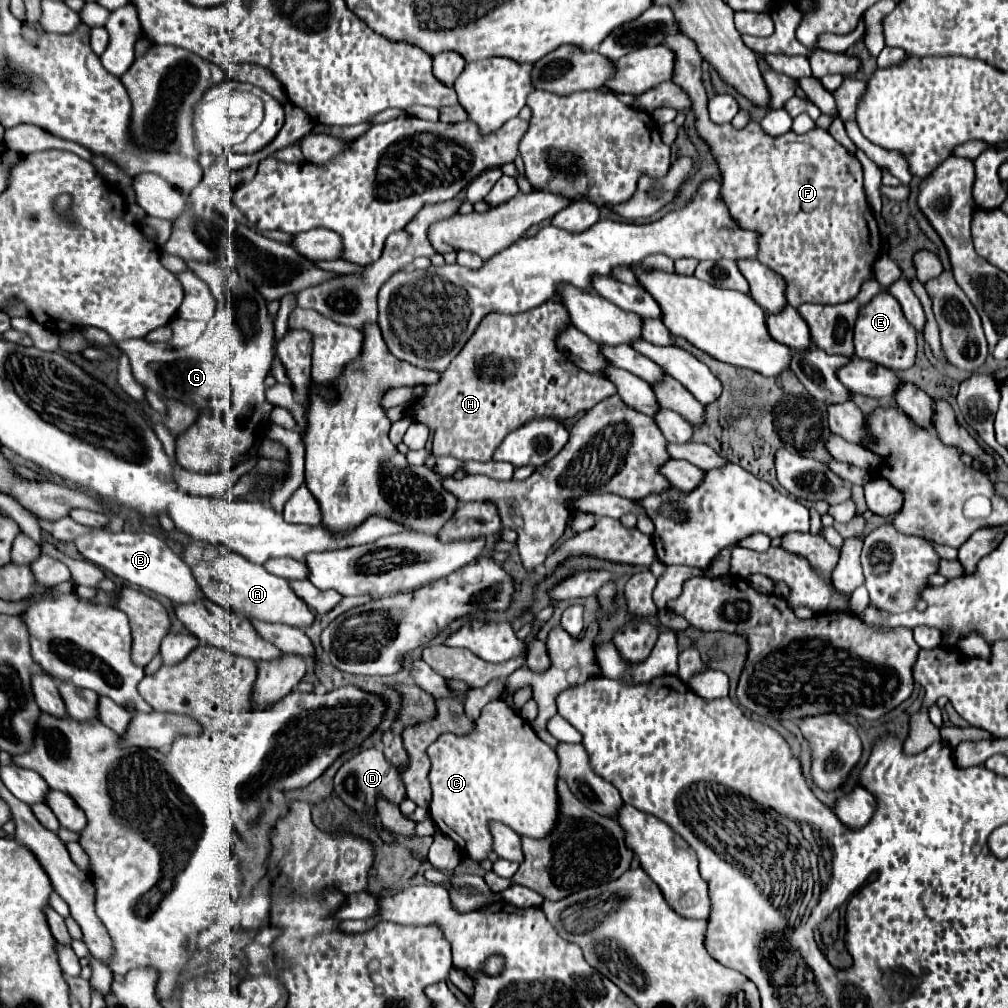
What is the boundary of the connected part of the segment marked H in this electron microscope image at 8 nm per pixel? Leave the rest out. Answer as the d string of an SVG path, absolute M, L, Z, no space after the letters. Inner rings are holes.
M547 301L535 309L517 315L487 313L465 347L455 355L443 371L439 383L429 385L425 397L415 401L411 415L415 421L425 423L433 431L433 455L455 457L459 461L491 461L501 441L521 425L541 419L569 419L579 411L589 411L599 401L617 393L617 387L605 377L585 373L573 365L557 347L557 337L571 325L569 313L563 303Z

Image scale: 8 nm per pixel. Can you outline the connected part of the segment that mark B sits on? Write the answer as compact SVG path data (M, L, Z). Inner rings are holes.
M93 531L77 537L75 545L87 561L99 565L101 569L111 571L113 575L121 577L129 585L151 589L163 597L169 597L173 603L179 603L179 605L189 605L203 599L201 587L197 585L189 565L185 565L185 561L179 555L175 555L165 541L161 541L151 533Z

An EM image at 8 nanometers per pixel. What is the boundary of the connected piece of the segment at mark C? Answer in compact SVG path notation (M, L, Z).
M491 701L483 707L481 717L475 721L475 731L471 735L459 737L453 733L443 733L427 749L431 759L429 783L431 783L431 819L439 831L451 837L465 857L473 861L485 861L493 853L493 837L489 833L489 823L497 821L515 829L523 837L545 839L553 833L559 821L559 799L557 799L557 753L543 743L527 721L515 715L505 701Z

